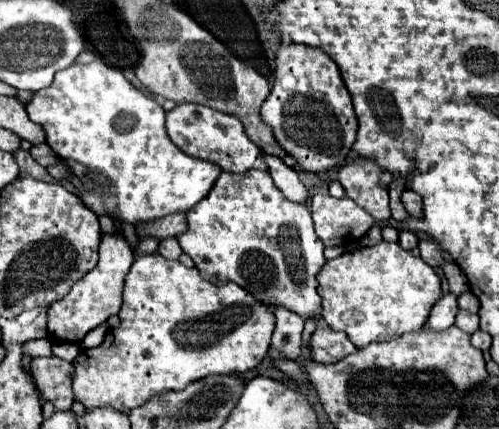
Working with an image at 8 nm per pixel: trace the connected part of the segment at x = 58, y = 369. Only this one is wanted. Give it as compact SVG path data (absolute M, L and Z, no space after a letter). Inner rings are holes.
M45 357L31 361L31 377L41 395L55 405L55 409L71 409L73 405L73 365L59 357Z

